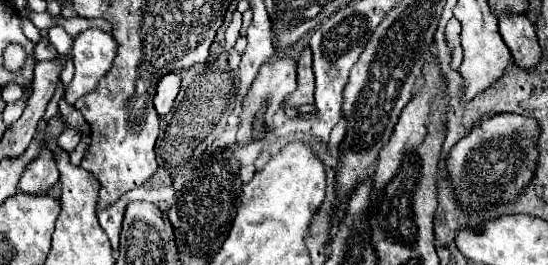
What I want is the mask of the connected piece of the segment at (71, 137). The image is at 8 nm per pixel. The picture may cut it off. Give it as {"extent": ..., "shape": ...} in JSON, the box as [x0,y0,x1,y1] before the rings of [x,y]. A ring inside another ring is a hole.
{"extent":[56,127,80,153],"shape":[[[72,127],[64,129],[64,133],[56,141],[56,145],[60,149],[64,149],[66,153],[72,153],[78,147],[78,143],[80,143],[80,133],[76,133],[76,129],[72,129]]]}

